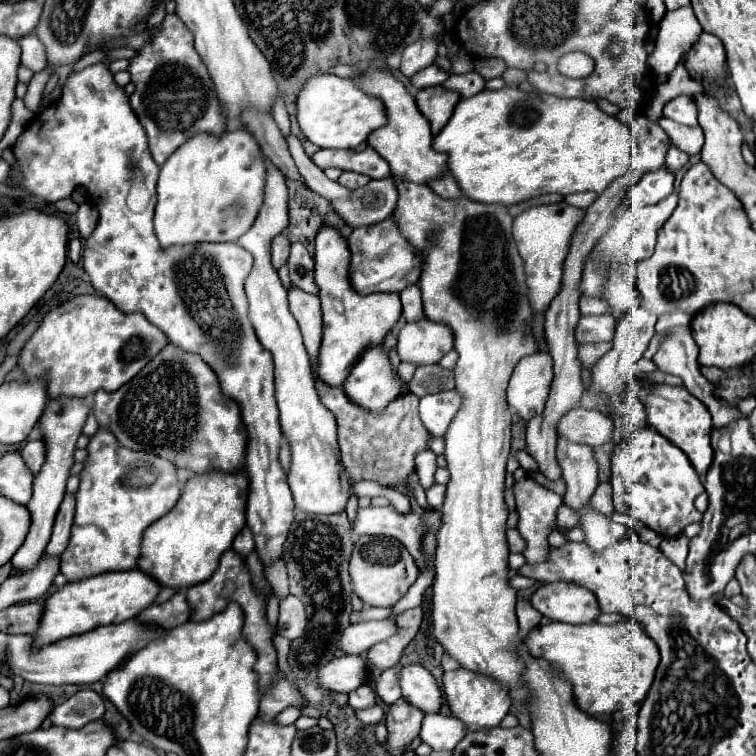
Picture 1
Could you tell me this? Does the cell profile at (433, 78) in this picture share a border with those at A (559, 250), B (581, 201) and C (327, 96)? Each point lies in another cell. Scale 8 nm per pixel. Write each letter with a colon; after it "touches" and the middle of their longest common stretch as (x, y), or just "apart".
A: apart
B: apart
C: apart

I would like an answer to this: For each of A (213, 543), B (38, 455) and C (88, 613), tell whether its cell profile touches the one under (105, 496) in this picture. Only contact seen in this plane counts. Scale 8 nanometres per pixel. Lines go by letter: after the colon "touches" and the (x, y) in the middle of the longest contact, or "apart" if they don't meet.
A: touches (153, 522)
B: apart
C: touches (101, 574)

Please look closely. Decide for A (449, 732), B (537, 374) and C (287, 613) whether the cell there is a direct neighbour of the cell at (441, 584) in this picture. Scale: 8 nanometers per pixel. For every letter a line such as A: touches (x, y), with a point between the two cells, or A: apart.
A: apart
B: touches (510, 378)
C: apart

